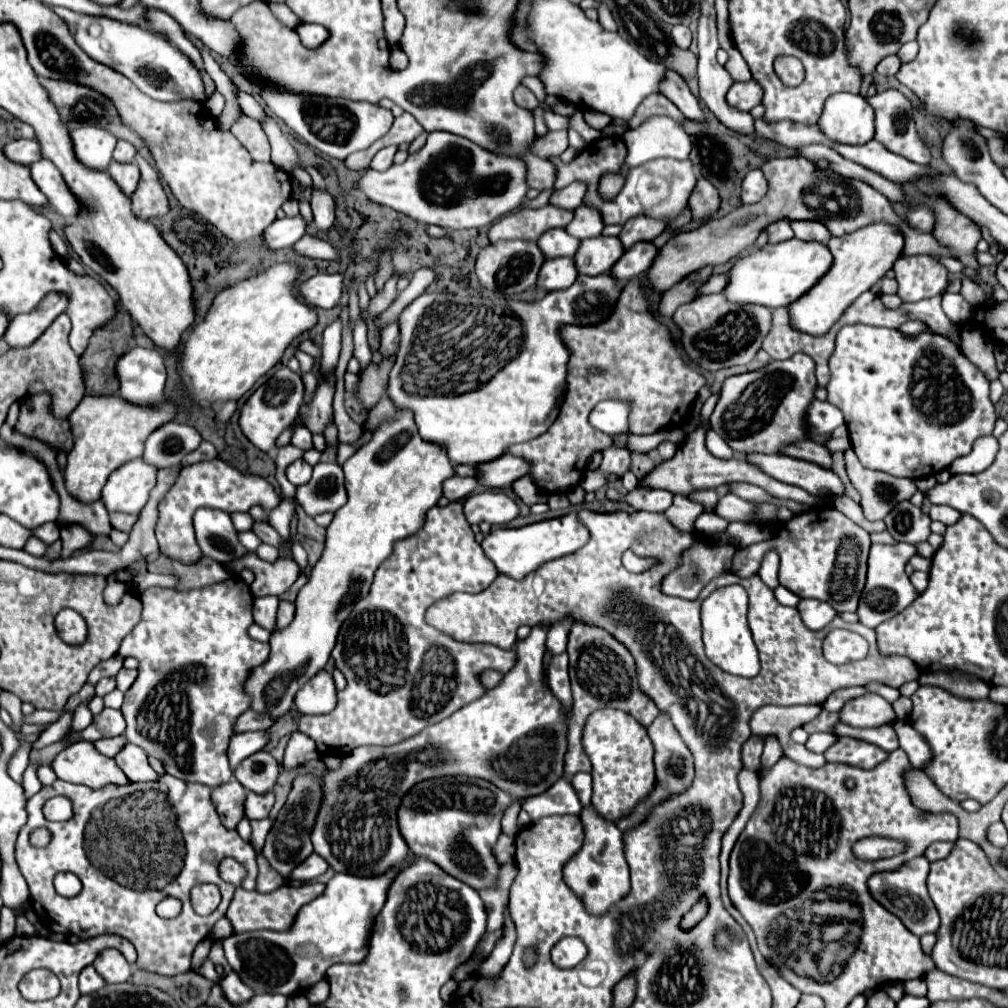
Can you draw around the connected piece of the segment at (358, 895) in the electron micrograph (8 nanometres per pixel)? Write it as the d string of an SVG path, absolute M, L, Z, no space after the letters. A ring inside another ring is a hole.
M405 859L397 871L389 871L389 875L379 875L373 879L335 873L323 895L301 907L289 931L233 933L231 937L221 939L231 969L255 993L271 991L291 997L293 993L323 981L327 969L333 963L361 963L369 951L371 929L375 917L383 909L389 885L405 865L409 865L409 859ZM309 953L317 955L311 957Z

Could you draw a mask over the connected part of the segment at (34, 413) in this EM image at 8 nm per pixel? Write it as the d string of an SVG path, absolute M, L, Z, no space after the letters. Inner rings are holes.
M39 393L23 403L15 429L19 433L27 433L31 437L47 441L55 449L59 445L59 451L69 453L73 447L71 425L67 419L53 417L49 393Z

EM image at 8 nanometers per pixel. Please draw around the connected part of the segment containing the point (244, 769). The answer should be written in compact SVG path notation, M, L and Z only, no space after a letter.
M259 751L241 761L233 775L243 787L247 787L247 791L267 793L277 783L279 763L267 751Z

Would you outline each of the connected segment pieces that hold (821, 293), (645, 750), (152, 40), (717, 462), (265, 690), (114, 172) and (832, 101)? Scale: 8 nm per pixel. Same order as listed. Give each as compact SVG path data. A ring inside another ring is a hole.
M873 223L861 231L829 239L827 245L833 255L833 265L825 279L817 283L817 287L809 289L805 297L789 305L793 327L811 335L825 335L831 325L841 317L841 313L849 307L849 303L853 303L853 299L857 299L863 291L869 291L871 285L885 277L893 263L903 255L903 241L905 239L901 231L889 227L887 223Z
M595 711L583 731L583 747L593 765L593 807L607 821L617 821L629 809L649 795L655 785L653 745L647 731L627 713L621 711Z
M51 7L51 9L67 21L75 41L79 43L79 47L83 47L83 51L91 59L123 73L145 95L159 99L159 101L195 99L195 101L205 103L205 85L203 85L199 71L189 61L189 57L185 57L173 43L169 43L161 35L153 35L147 29L127 25L121 21L113 21L107 17L89 17L89 15L73 13L65 7Z
M699 427L695 431L691 431L687 435L687 439L677 447L677 453L673 459L669 461L663 461L659 463L649 475L645 475L639 485L641 487L653 487L653 489L665 489L665 491L671 491L671 493L681 493L681 495L687 495L695 489L703 489L703 487L717 487L717 485L725 485L725 483L735 483L735 481L745 481L745 483L751 483L751 485L757 485L761 489L765 489L767 493L779 497L779 499L793 499L797 503L803 503L805 507L815 507L819 505L823 499L821 497L813 497L809 493L805 493L803 489L799 487L793 487L793 485L787 485L787 483L781 483L781 481L775 481L773 477L765 475L761 469L749 465L745 459L717 459L713 457L707 447L705 447L705 433L707 433L707 427Z
M399 411L399 419L391 419L381 423L373 439L363 445L353 457L349 457L343 463L345 471L345 487L349 501L335 511L335 519L327 527L327 539L321 559L311 569L311 577L301 587L297 595L297 613L289 627L279 629L271 635L271 655L265 661L265 665L255 667L249 681L245 683L245 691L253 697L251 709L259 713L271 713L275 719L289 713L293 707L293 699L297 689L305 685L317 671L325 669L329 655L333 651L337 633L341 629L341 623L349 617L349 611L353 605L369 593L369 587L373 583L375 569L391 555L393 543L405 537L415 535L421 529L421 523L425 521L425 513L437 505L441 493L443 493L443 481L455 475L455 469L447 457L447 451L439 443L423 441L421 435L417 435L417 425L413 423L411 411Z
M111 161L107 171L117 181L117 185L121 187L121 191L125 195L133 195L133 191L137 189L137 183L139 183L139 167L135 163Z
M855 93L831 95L819 119L821 131L845 145L863 145L873 139L873 107Z

